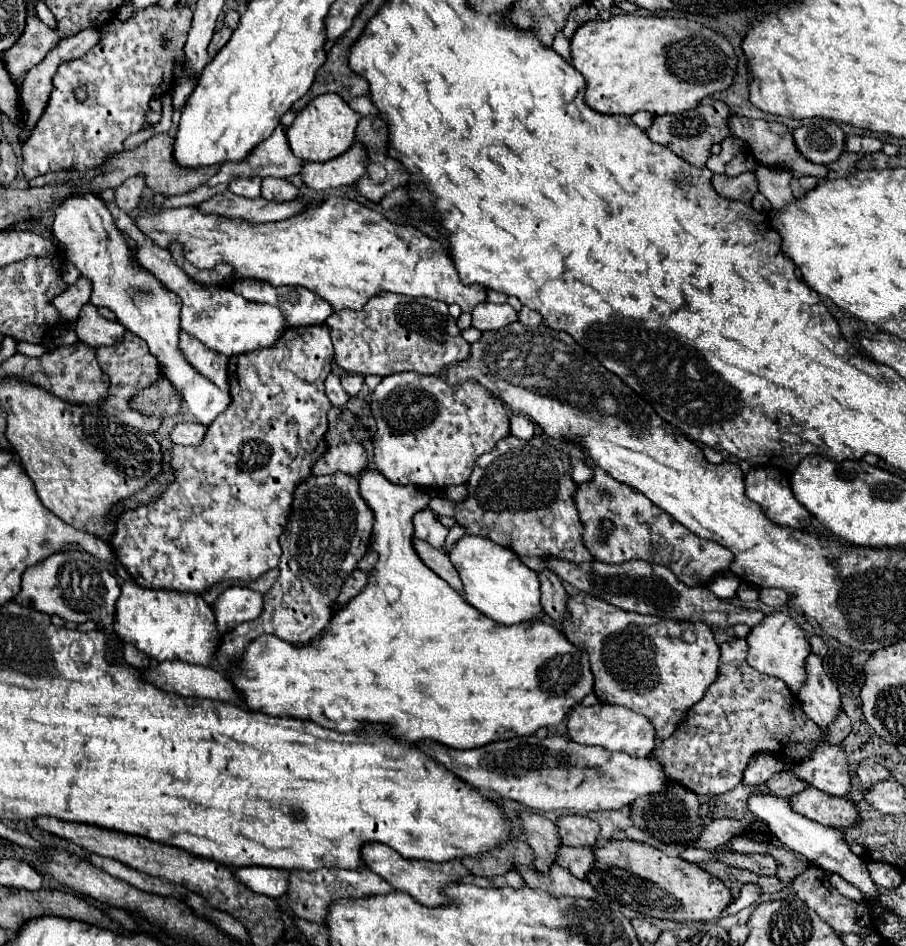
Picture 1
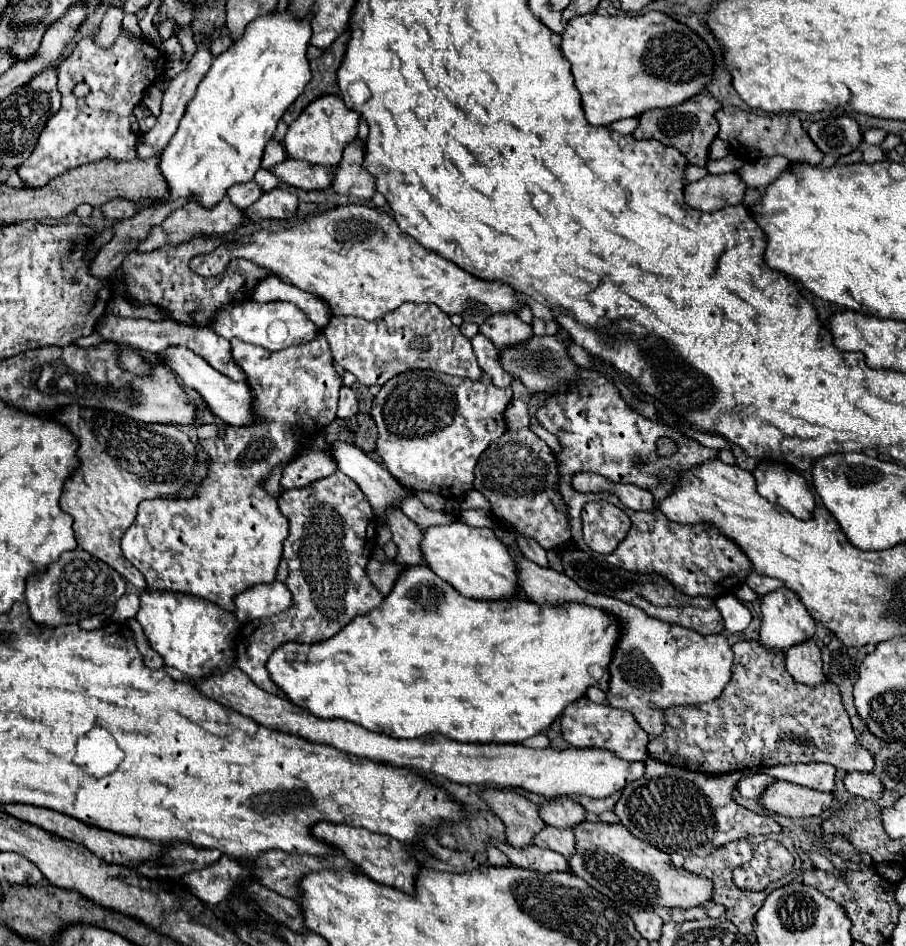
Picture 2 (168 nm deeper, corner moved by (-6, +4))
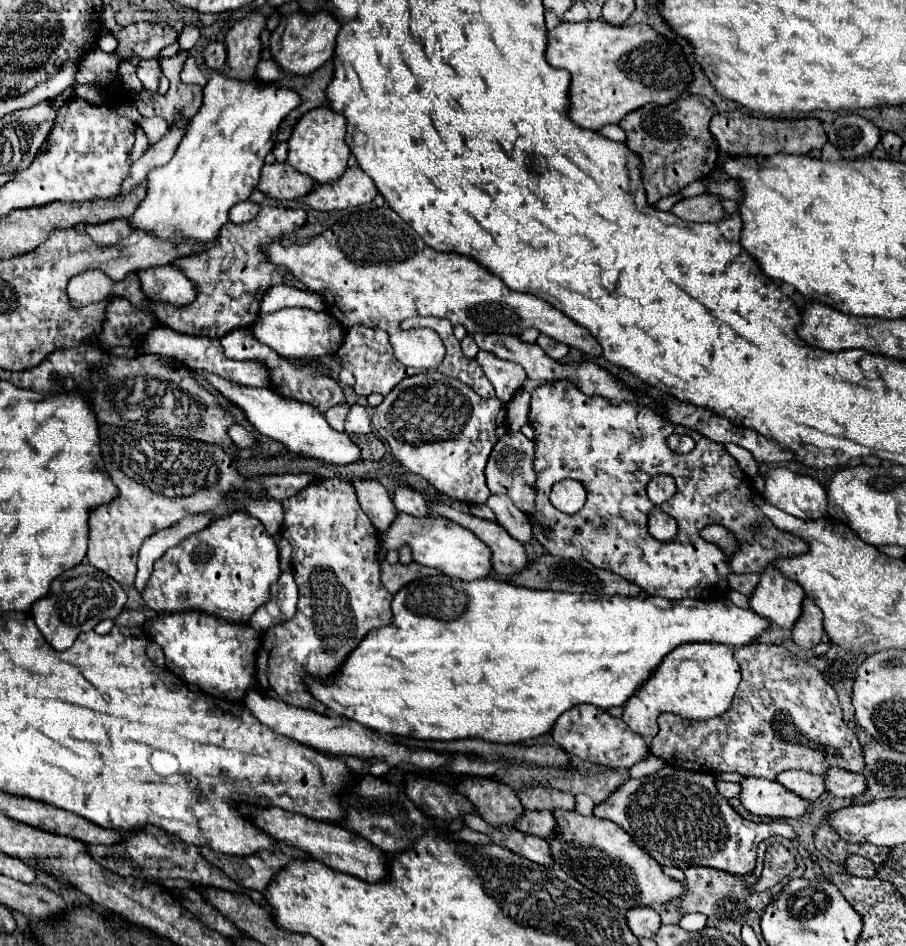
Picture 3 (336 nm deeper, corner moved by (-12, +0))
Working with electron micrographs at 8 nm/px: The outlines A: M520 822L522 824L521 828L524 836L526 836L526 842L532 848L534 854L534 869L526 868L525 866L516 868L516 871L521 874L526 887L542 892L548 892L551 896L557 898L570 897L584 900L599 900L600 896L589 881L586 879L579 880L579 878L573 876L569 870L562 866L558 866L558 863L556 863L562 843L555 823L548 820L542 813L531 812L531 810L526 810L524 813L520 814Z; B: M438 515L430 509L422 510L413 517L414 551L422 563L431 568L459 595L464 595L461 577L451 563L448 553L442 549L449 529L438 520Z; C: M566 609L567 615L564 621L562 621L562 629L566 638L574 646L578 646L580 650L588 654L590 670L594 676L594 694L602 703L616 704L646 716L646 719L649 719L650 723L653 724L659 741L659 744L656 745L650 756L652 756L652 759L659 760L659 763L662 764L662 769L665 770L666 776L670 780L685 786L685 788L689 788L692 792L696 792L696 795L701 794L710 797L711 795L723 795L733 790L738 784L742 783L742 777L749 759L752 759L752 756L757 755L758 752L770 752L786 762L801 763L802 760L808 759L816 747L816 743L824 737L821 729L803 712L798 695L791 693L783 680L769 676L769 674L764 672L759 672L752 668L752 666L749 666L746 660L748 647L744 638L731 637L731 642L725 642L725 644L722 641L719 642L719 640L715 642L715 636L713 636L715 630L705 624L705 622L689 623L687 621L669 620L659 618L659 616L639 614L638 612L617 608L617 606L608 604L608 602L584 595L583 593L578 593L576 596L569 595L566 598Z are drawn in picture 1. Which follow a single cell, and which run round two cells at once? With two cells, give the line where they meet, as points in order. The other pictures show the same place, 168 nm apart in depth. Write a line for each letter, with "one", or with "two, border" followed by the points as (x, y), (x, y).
A: two, border (556, 863), (545, 874), (534, 869)
B: two, border (414, 537), (427, 541), (435, 548), (441, 549)
C: two, border (719, 642), (716, 678), (705, 689), (702, 698), (686, 712), (676, 729), (659, 742)

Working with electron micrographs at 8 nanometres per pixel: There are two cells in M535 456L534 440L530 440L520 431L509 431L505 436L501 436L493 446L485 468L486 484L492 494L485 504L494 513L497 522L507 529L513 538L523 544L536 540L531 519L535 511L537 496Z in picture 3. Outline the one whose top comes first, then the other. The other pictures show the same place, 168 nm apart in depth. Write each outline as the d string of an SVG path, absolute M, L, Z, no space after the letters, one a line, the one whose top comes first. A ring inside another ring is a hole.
M509 431L505 436L501 436L493 446L485 468L486 484L491 494L508 496L513 505L530 518L533 517L535 511L535 499L537 496L535 456L534 440L530 440L520 431Z
M491 495L485 504L494 513L497 522L501 524L513 538L523 544L529 544L536 540L534 537L532 519L525 513L521 513L513 505L508 496Z

